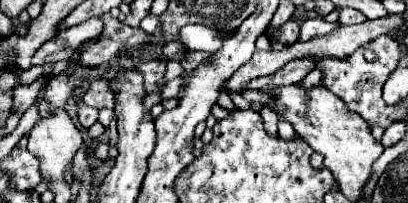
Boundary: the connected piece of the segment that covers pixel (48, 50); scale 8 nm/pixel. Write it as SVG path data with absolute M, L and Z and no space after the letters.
M93 17L85 23L79 23L79 27L71 27L71 31L59 31L55 37L45 41L37 49L37 53L33 55L33 65L47 65L47 63L71 59L71 55L77 51L81 43L99 37L101 31L103 31L101 17Z

